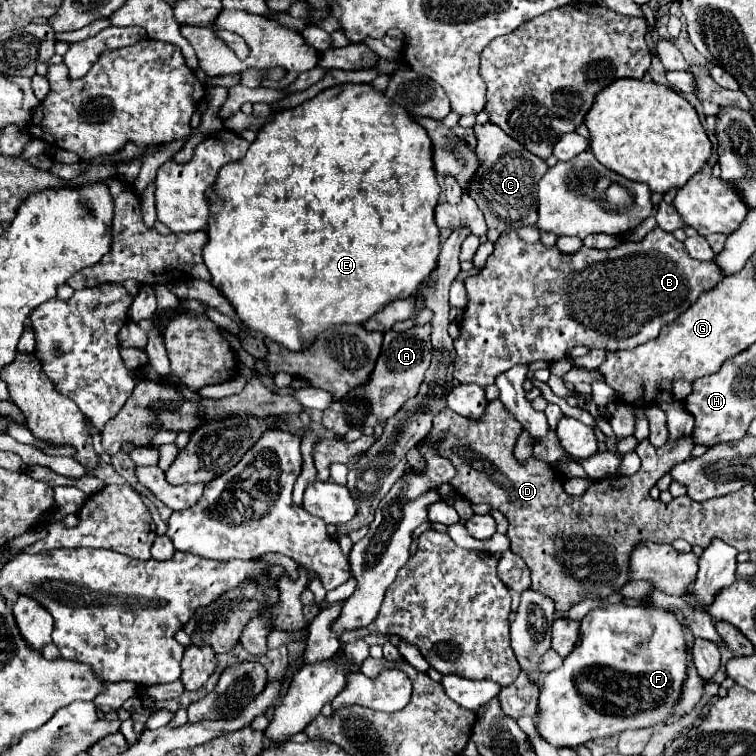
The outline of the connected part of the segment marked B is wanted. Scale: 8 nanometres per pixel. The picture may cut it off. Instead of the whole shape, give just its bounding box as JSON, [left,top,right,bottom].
[453,227,723,387]

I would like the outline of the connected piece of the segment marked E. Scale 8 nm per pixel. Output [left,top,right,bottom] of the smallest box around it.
[203,83,441,351]

